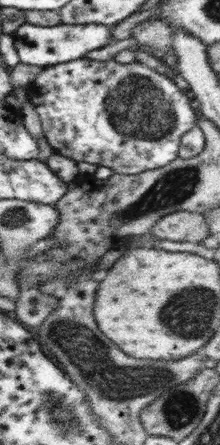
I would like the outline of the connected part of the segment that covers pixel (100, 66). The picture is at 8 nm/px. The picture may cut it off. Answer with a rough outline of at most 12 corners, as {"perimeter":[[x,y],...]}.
{"perimeter":[[81,58],[28,88],[54,153],[136,175],[179,157],[190,96]]}

